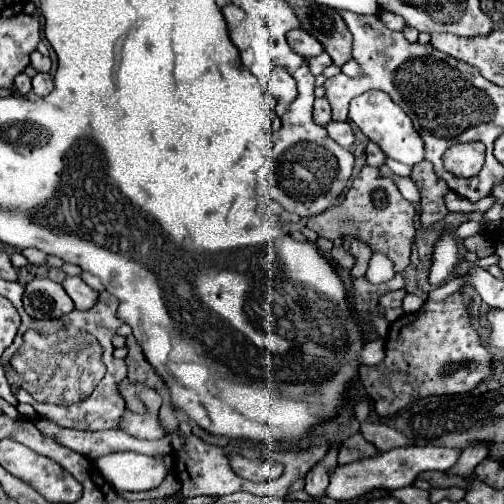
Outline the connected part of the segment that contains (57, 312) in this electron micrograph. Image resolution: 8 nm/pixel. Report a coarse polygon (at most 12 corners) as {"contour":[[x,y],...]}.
{"contour":[[34,278],[24,290],[32,318],[62,318],[74,302],[62,284]]}

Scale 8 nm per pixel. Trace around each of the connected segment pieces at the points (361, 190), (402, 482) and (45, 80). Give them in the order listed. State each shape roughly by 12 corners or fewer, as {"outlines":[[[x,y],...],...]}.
{"outlines":[[[362,168],[332,218],[410,264],[416,208],[378,168]],[[402,446],[338,466],[326,495],[352,500],[448,470],[460,450]],[[36,74],[32,78],[32,92],[46,96],[52,92],[52,76]]]}

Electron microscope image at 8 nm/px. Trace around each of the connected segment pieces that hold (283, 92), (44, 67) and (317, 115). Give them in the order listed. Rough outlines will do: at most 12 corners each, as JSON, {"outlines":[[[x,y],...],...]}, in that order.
{"outlines":[[[274,68],[268,90],[282,106],[298,96],[296,82],[284,68]],[[40,52],[30,54],[30,66],[36,72],[50,70],[50,58]],[[326,98],[314,102],[314,122],[326,126],[332,120]]]}

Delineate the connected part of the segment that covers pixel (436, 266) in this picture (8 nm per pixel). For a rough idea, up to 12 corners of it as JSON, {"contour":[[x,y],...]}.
{"contour":[[444,234],[434,248],[429,282],[440,286],[460,260],[460,240]]}

